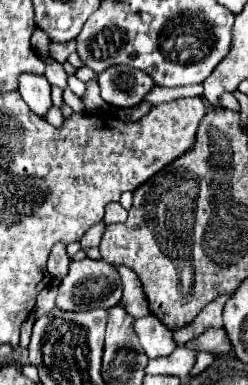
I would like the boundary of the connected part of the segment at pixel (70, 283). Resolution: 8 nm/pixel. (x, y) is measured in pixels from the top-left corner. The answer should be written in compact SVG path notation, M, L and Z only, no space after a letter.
M72 260L70 272L60 282L60 292L56 298L56 306L60 310L94 310L94 308L110 308L122 298L122 280L118 270L104 260Z

